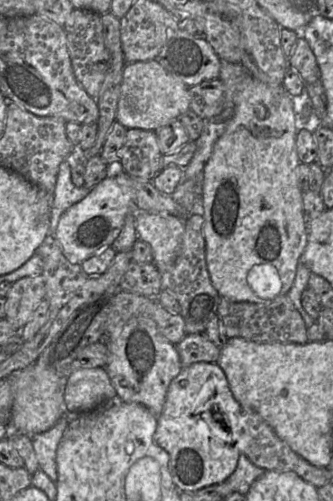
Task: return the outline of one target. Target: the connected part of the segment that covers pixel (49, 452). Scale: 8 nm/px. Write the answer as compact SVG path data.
M66 413L49 430L32 436L32 444L39 468L56 482L58 478L56 454L58 445L68 428L71 414Z

